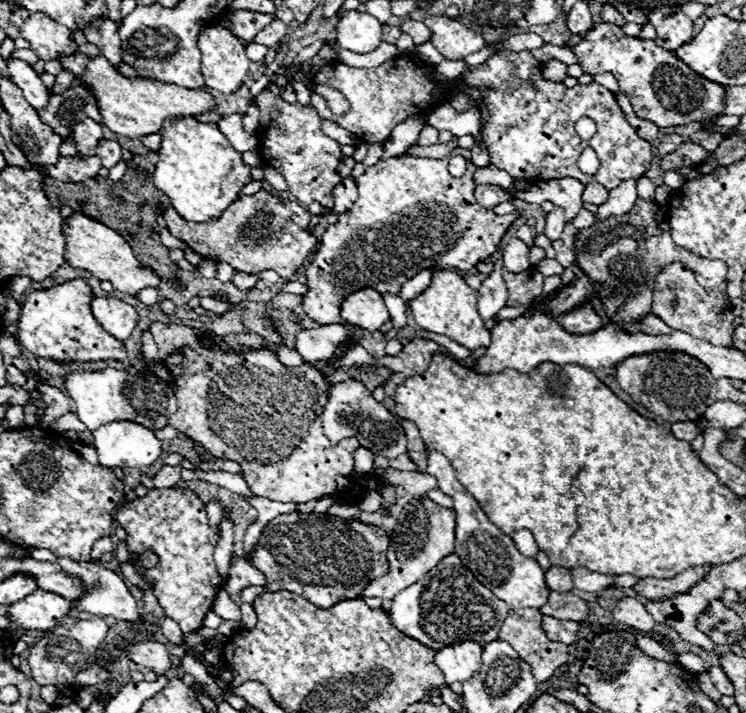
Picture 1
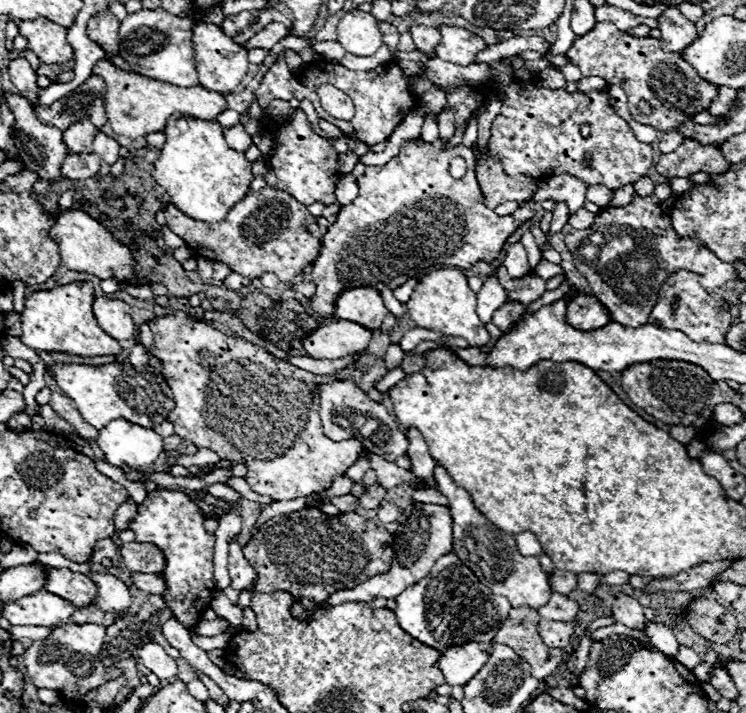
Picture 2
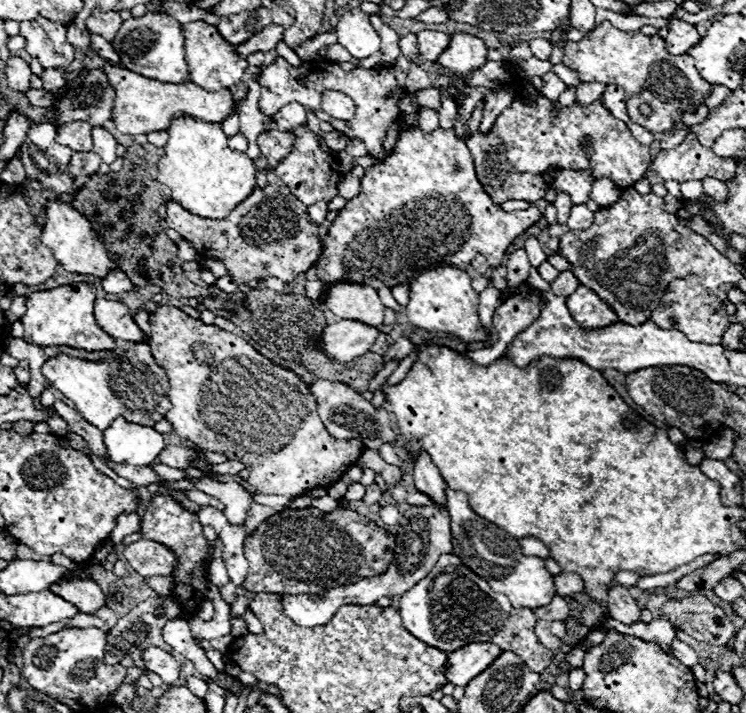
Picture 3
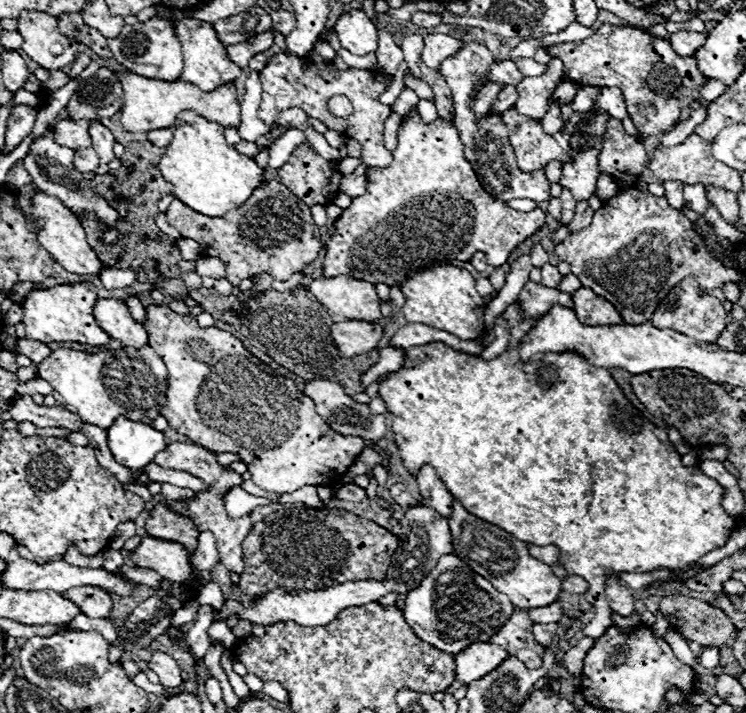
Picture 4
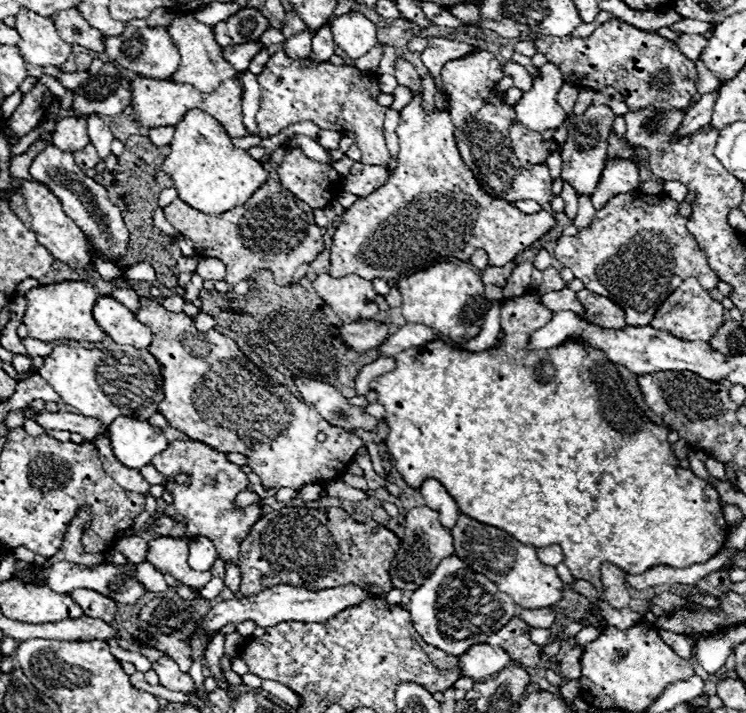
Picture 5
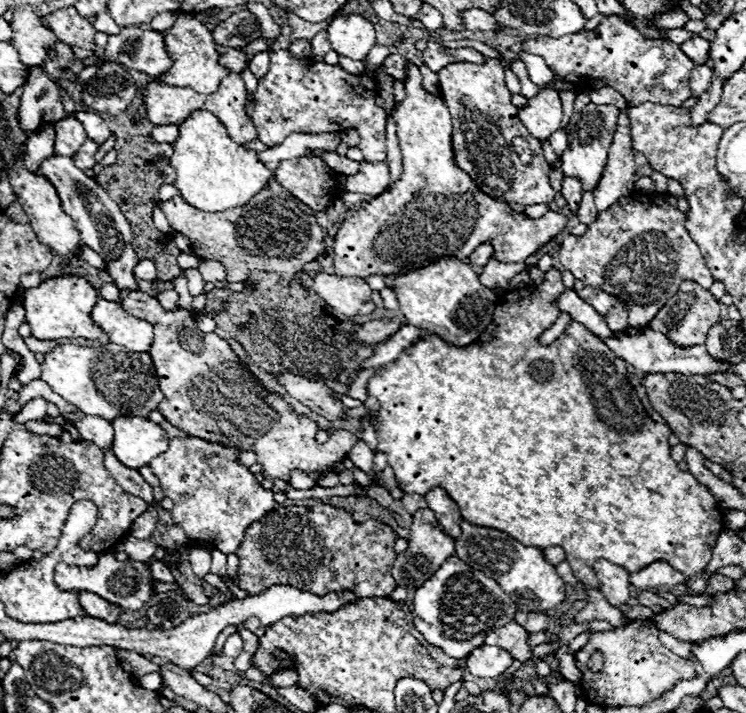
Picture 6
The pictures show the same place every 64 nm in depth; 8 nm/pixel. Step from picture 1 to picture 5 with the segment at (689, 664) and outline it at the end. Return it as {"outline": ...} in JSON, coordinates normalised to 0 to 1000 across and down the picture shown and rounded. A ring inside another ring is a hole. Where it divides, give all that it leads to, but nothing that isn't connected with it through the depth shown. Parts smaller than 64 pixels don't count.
{"outline":[[[883,884],[883,892],[912,923],[917,923],[917,926],[928,926],[930,923],[930,917],[928,917],[928,907],[930,905],[930,898],[910,891],[893,884]]]}

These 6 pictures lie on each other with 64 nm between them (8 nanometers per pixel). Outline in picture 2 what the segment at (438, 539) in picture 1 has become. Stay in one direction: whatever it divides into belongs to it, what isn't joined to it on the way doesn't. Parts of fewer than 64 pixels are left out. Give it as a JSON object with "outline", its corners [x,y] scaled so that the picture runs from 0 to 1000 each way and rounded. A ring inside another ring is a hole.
{"outline":[[[547,704],[547,712],[536,712],[534,729],[531,729],[531,746],[525,746],[525,797],[517,805],[493,811],[485,816],[485,822],[477,822],[475,827],[456,827],[453,833],[442,836],[442,844],[432,853],[442,853],[458,844],[496,844],[501,839],[531,839],[539,827],[568,811],[582,788],[590,780],[598,780],[606,774],[606,727],[601,710],[587,707],[566,707],[566,704]]]}

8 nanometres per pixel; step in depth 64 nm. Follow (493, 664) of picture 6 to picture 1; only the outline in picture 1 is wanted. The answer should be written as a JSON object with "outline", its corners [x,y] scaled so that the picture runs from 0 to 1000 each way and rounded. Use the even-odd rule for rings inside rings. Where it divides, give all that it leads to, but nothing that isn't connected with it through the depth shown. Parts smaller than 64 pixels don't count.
{"outline":[[[617,900],[609,906],[595,906],[582,917],[584,934],[592,940],[598,959],[625,957],[643,940],[646,903],[641,900]]]}

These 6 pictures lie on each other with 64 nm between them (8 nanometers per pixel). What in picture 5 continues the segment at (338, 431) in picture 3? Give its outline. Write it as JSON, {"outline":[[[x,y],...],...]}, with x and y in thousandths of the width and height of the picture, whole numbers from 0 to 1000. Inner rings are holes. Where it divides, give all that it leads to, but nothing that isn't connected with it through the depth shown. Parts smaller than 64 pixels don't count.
{"outline":[[[397,530],[397,544],[405,561],[416,564],[426,581],[445,597],[458,603],[491,603],[501,606],[507,586],[488,578],[485,569],[472,569],[466,561],[440,536]]]}

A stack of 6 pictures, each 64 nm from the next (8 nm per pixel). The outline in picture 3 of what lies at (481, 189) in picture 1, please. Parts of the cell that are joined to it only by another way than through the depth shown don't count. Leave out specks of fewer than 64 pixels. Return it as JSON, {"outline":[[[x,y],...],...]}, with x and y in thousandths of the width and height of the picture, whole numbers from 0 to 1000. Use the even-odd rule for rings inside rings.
{"outline":[[[638,185],[633,194],[622,194],[633,222],[635,222],[635,236],[638,236],[638,247],[646,258],[646,264],[651,266],[651,272],[660,278],[660,283],[665,286],[673,286],[678,281],[705,281],[705,283],[718,283],[718,281],[727,281],[732,266],[735,266],[735,258],[729,255],[727,247],[716,247],[716,244],[686,244],[681,238],[681,227],[678,227],[678,216],[676,216],[676,205],[670,202],[668,191],[662,185],[657,188],[646,188],[646,185]]]}

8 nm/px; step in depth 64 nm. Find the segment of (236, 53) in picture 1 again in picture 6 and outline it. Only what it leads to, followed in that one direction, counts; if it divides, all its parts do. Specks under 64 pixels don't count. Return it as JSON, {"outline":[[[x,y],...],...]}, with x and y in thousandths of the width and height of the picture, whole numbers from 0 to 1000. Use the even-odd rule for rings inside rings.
{"outline":[[[241,22],[239,31],[228,42],[223,42],[223,62],[225,73],[233,79],[233,93],[217,109],[212,109],[220,118],[257,121],[271,132],[284,132],[292,126],[295,112],[308,104],[308,98],[303,98],[303,93],[298,93],[292,84],[295,79],[290,73],[290,59],[284,53],[284,45],[257,22]]]}

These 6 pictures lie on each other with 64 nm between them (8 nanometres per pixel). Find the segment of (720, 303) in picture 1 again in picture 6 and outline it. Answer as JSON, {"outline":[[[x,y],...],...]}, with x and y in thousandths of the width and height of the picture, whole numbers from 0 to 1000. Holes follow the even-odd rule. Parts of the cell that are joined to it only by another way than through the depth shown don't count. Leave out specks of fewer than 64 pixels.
{"outline":[[[920,393],[869,457],[874,463],[893,468],[909,485],[930,485],[930,482],[944,482],[949,463],[954,460],[954,454],[962,452],[965,452],[965,424],[949,407],[936,401],[936,396]]]}

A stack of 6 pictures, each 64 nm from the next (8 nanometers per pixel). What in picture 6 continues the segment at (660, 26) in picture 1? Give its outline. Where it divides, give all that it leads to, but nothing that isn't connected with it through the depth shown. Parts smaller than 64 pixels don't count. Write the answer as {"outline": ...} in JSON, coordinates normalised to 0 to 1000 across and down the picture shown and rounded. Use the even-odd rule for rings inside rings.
{"outline":[[[930,50],[920,59],[912,62],[914,73],[930,87],[930,90],[946,90],[949,87],[949,67],[952,67],[952,59],[938,53],[938,50]]]}

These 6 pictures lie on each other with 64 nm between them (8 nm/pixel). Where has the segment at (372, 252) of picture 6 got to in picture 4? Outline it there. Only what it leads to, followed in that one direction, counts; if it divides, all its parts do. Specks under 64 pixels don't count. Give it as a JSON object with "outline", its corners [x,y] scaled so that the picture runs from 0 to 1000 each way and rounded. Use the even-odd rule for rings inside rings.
{"outline":[[[552,154],[539,165],[534,180],[534,208],[525,213],[525,222],[528,224],[523,233],[493,236],[493,269],[475,278],[448,311],[448,323],[437,339],[432,373],[434,390],[472,387],[499,398],[512,396],[517,401],[531,401],[550,387],[590,370],[603,370],[609,365],[630,367],[638,353],[649,353],[657,373],[673,373],[678,370],[681,356],[700,337],[716,328],[735,306],[724,292],[713,297],[694,297],[681,292],[676,283],[662,281],[646,264],[633,230],[625,224],[614,182],[606,171],[587,165],[579,174],[568,174],[560,163],[560,154]]]}

